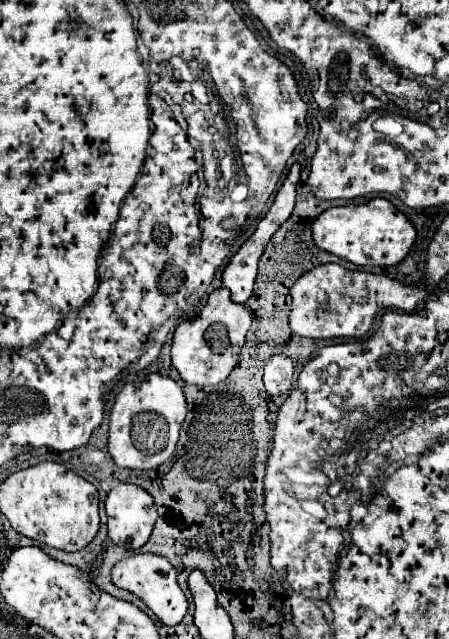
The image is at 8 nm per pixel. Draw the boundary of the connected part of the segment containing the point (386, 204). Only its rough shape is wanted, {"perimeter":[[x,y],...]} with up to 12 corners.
{"perimeter":[[388,199],[324,211],[314,243],[354,265],[398,265],[416,241]]}

